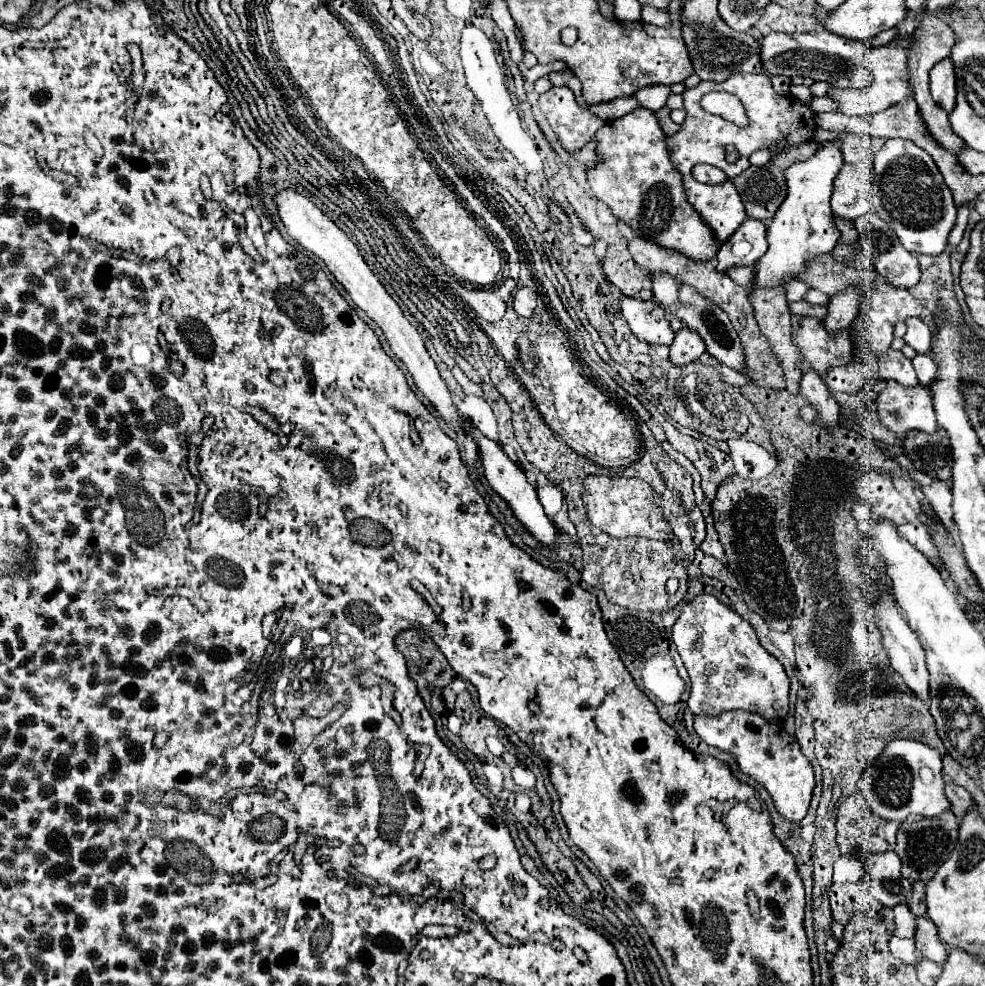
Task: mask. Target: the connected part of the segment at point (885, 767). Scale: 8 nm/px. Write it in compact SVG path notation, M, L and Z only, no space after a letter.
M895 739L885 747L885 751L875 759L865 773L869 781L869 789L879 797L873 801L873 811L885 821L905 821L907 815L921 817L937 817L945 813L951 803L943 793L943 777L941 777L941 755L939 751L909 739Z

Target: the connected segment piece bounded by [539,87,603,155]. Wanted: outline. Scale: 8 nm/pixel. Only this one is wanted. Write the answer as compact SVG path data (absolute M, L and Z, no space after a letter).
M551 87L547 93L539 95L539 111L545 117L553 141L569 155L581 151L597 133L599 127L603 127L603 119L593 115L587 109L581 109L575 101L575 95L569 87Z

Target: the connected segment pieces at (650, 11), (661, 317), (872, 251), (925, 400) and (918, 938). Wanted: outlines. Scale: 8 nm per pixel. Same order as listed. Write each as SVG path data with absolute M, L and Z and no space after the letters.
M643 7L641 11L641 21L643 23L651 23L657 27L669 27L671 25L671 17L667 11L655 9L655 7Z
M623 297L621 313L639 341L645 341L649 345L667 345L667 347L673 343L675 333L671 331L665 311L661 311L657 303Z
M867 213L863 217L859 217L855 223L855 229L859 233L859 243L863 253L871 259L871 263L875 265L877 273L881 277L885 277L893 287L903 287L903 289L911 289L913 285L919 283L921 279L921 269L919 269L919 261L913 253L905 251L905 247L901 247L895 231L889 227L889 223L885 223L883 219L879 219L873 213Z
M887 381L887 387L877 395L879 421L889 427L899 439L907 429L933 433L937 429L933 403L923 385L905 387L897 381Z
M917 919L917 931L915 931L915 945L921 951L921 955L929 961L935 961L937 965L943 965L949 951L947 945L941 943L937 929L933 921L929 919Z

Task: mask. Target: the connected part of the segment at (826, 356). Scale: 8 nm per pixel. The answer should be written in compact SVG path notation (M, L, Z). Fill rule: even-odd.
M801 317L801 327L793 331L793 339L797 339L797 347L803 359L825 377L829 369L843 367L851 363L851 339L847 331L837 335L829 335L821 321L811 317Z

